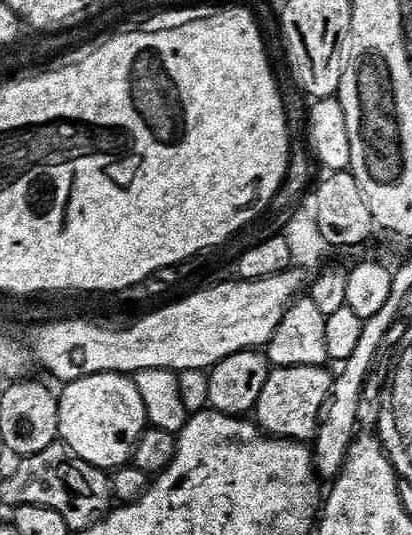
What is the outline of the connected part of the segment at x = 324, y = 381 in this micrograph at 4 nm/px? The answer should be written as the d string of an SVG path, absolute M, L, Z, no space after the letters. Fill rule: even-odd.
M323 364L272 367L265 378L265 386L261 386L261 394L257 394L253 409L254 423L269 436L310 441L319 425L319 414L331 385L332 373L325 369Z

